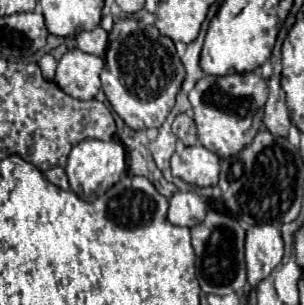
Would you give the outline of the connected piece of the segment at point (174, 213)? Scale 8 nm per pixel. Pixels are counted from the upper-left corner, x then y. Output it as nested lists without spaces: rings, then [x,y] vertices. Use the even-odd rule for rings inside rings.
[[[176,191],[168,203],[168,221],[174,225],[194,227],[206,215],[206,203],[196,191]]]

